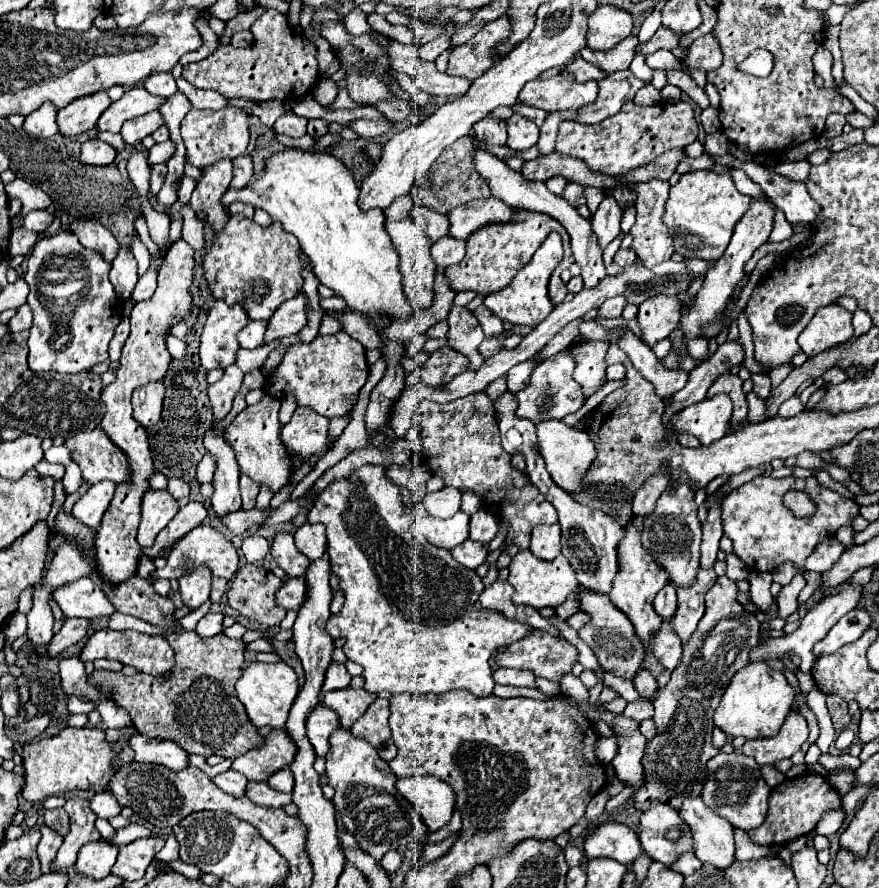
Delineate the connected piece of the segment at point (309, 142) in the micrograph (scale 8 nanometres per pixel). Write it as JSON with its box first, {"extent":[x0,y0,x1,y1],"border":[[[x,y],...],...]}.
{"extent":[274,135,316,149],"border":[[[274,135],[274,139],[278,141],[278,143],[282,143],[282,145],[286,145],[286,147],[298,147],[298,149],[314,149],[316,147],[316,139],[314,137],[310,137],[310,135],[304,135],[304,137],[300,137],[300,139],[290,139],[290,137],[284,137],[284,135]]]}

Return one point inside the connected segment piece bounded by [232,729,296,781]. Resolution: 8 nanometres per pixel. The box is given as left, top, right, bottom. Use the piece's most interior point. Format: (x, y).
(277, 751)

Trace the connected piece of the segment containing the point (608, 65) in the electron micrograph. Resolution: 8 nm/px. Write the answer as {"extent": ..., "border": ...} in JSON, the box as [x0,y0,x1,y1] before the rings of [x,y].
{"extent":[580,35,638,73],"border":[[[628,35],[622,43],[618,43],[618,47],[612,47],[610,51],[594,51],[590,47],[582,47],[580,55],[588,63],[594,63],[596,67],[600,67],[602,71],[614,73],[614,71],[628,69],[630,61],[634,59],[636,45],[638,45],[638,37],[636,35]]]}

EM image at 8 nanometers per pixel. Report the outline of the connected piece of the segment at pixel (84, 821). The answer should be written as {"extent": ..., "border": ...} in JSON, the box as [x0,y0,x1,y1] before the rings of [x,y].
{"extent":[52,797,100,871],"border":[[[70,797],[64,809],[70,815],[70,833],[64,837],[64,843],[58,849],[52,871],[60,871],[62,867],[72,867],[80,847],[100,839],[98,829],[94,827],[96,815],[90,811],[90,801],[86,797]]]}

